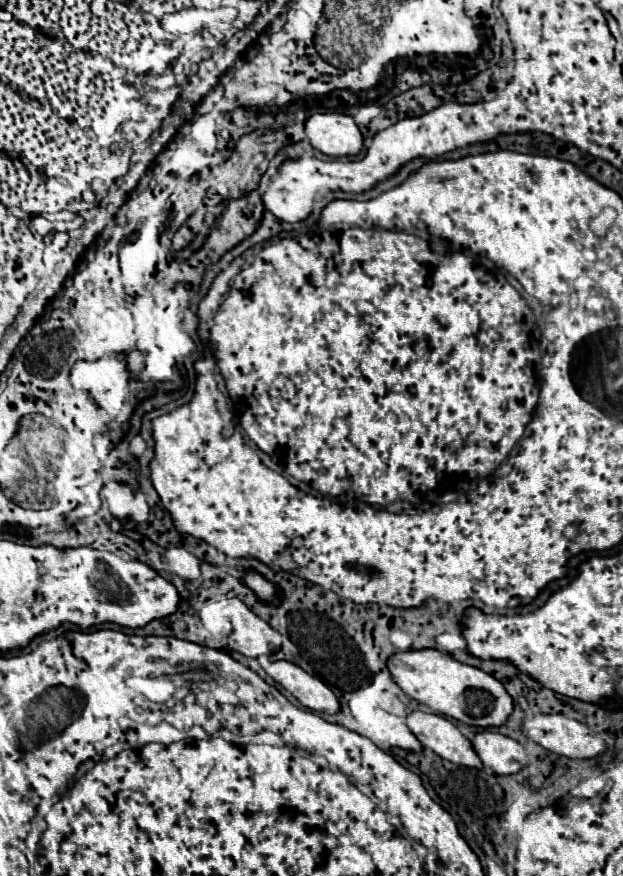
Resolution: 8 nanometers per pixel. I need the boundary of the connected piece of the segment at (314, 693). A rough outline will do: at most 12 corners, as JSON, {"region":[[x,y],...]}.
{"region":[[284,659],[258,661],[304,707],[318,713],[340,709],[318,677]]}

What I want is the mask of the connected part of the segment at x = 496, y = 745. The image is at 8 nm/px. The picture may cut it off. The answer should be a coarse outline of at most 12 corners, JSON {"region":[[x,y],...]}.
{"region":[[484,729],[470,743],[496,775],[528,761],[518,741]]}

